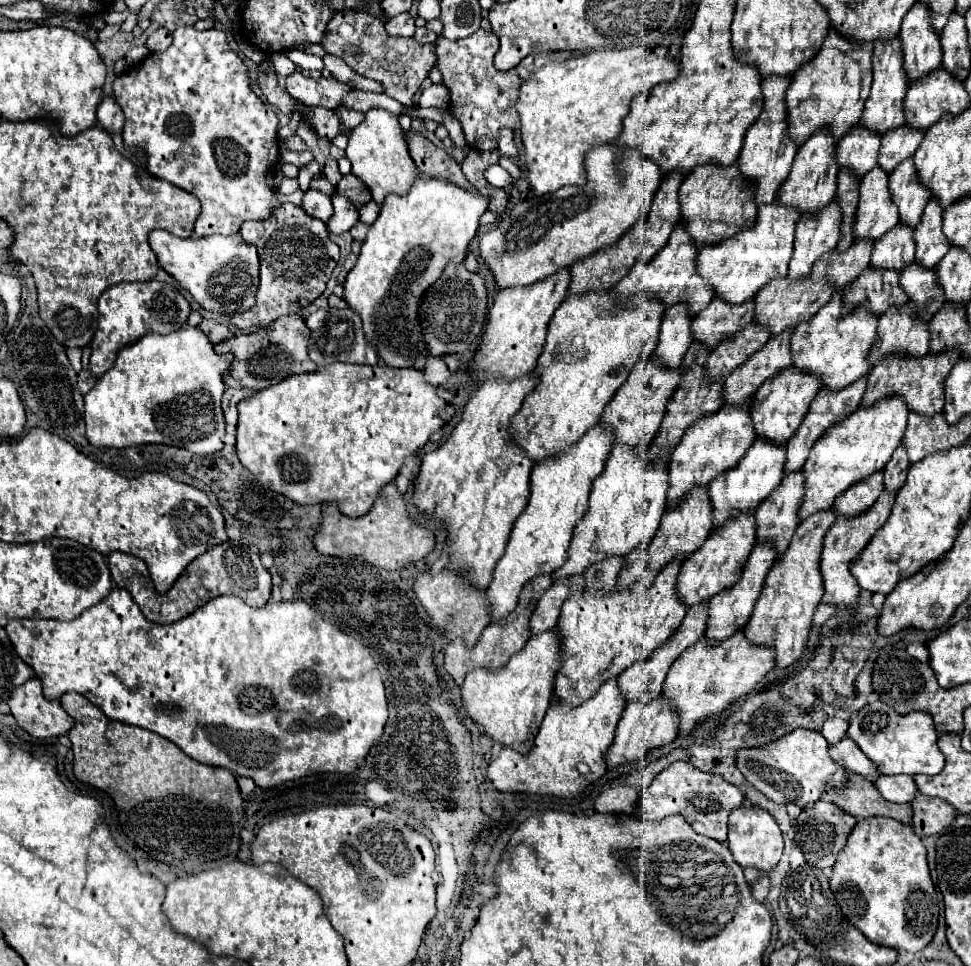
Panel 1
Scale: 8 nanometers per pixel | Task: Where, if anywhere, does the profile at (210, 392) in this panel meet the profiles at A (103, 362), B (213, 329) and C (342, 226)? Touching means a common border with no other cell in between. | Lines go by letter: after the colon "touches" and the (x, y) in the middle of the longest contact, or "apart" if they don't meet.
A: touches (136, 341)
B: touches (206, 335)
C: apart

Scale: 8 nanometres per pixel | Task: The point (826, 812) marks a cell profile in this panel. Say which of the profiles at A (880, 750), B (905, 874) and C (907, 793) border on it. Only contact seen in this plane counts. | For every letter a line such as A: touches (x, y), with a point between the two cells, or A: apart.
A: apart
B: touches (844, 845)
C: apart

